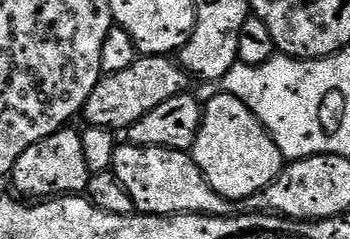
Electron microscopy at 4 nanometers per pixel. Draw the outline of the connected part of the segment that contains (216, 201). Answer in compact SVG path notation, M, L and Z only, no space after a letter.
M122 142L113 154L111 168L115 177L131 193L134 208L143 215L219 215L234 214L235 203L225 199L203 177L192 154L184 151L168 151L165 147L136 147Z

